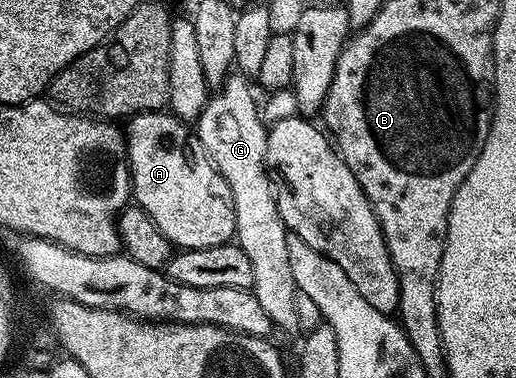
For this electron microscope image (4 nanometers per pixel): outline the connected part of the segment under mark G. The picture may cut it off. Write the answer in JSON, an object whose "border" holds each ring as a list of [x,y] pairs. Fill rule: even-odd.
{"border":[[[231,75],[222,85],[218,86],[208,96],[207,105],[201,111],[197,122],[197,136],[203,145],[215,169],[229,183],[229,191],[233,195],[235,208],[235,236],[234,240],[249,255],[249,263],[253,267],[253,283],[250,290],[254,293],[257,303],[261,303],[265,315],[269,315],[272,326],[279,329],[299,329],[297,315],[297,290],[293,279],[293,267],[289,267],[289,243],[287,225],[281,219],[281,211],[277,207],[275,198],[276,186],[273,184],[272,174],[267,167],[267,131],[260,106],[255,105],[255,97],[251,94],[252,82],[246,76]]]}

